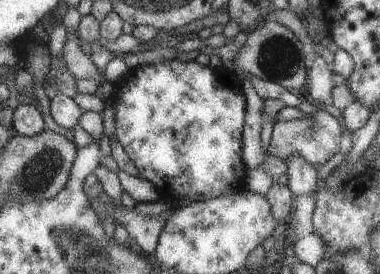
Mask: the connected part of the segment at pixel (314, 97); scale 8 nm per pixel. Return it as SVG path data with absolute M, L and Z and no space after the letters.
M316 54L314 65L307 71L307 82L305 86L305 95L312 102L322 106L332 103L332 89L335 83L332 81L333 71L327 66L327 62Z

